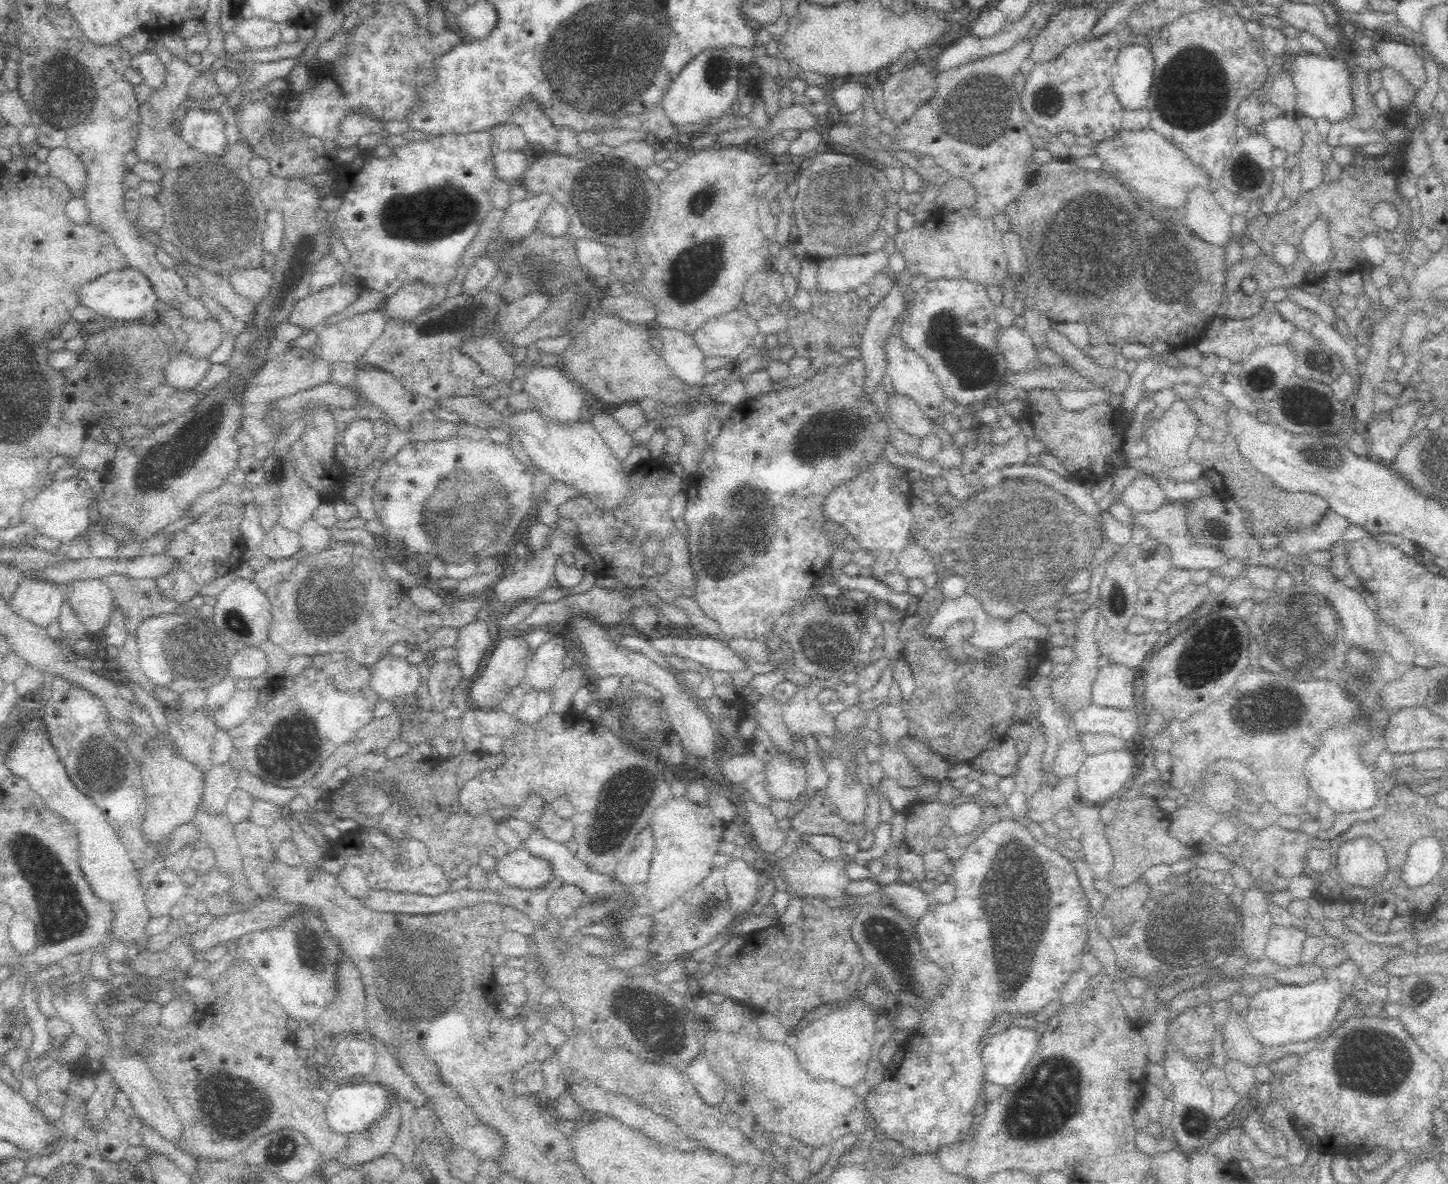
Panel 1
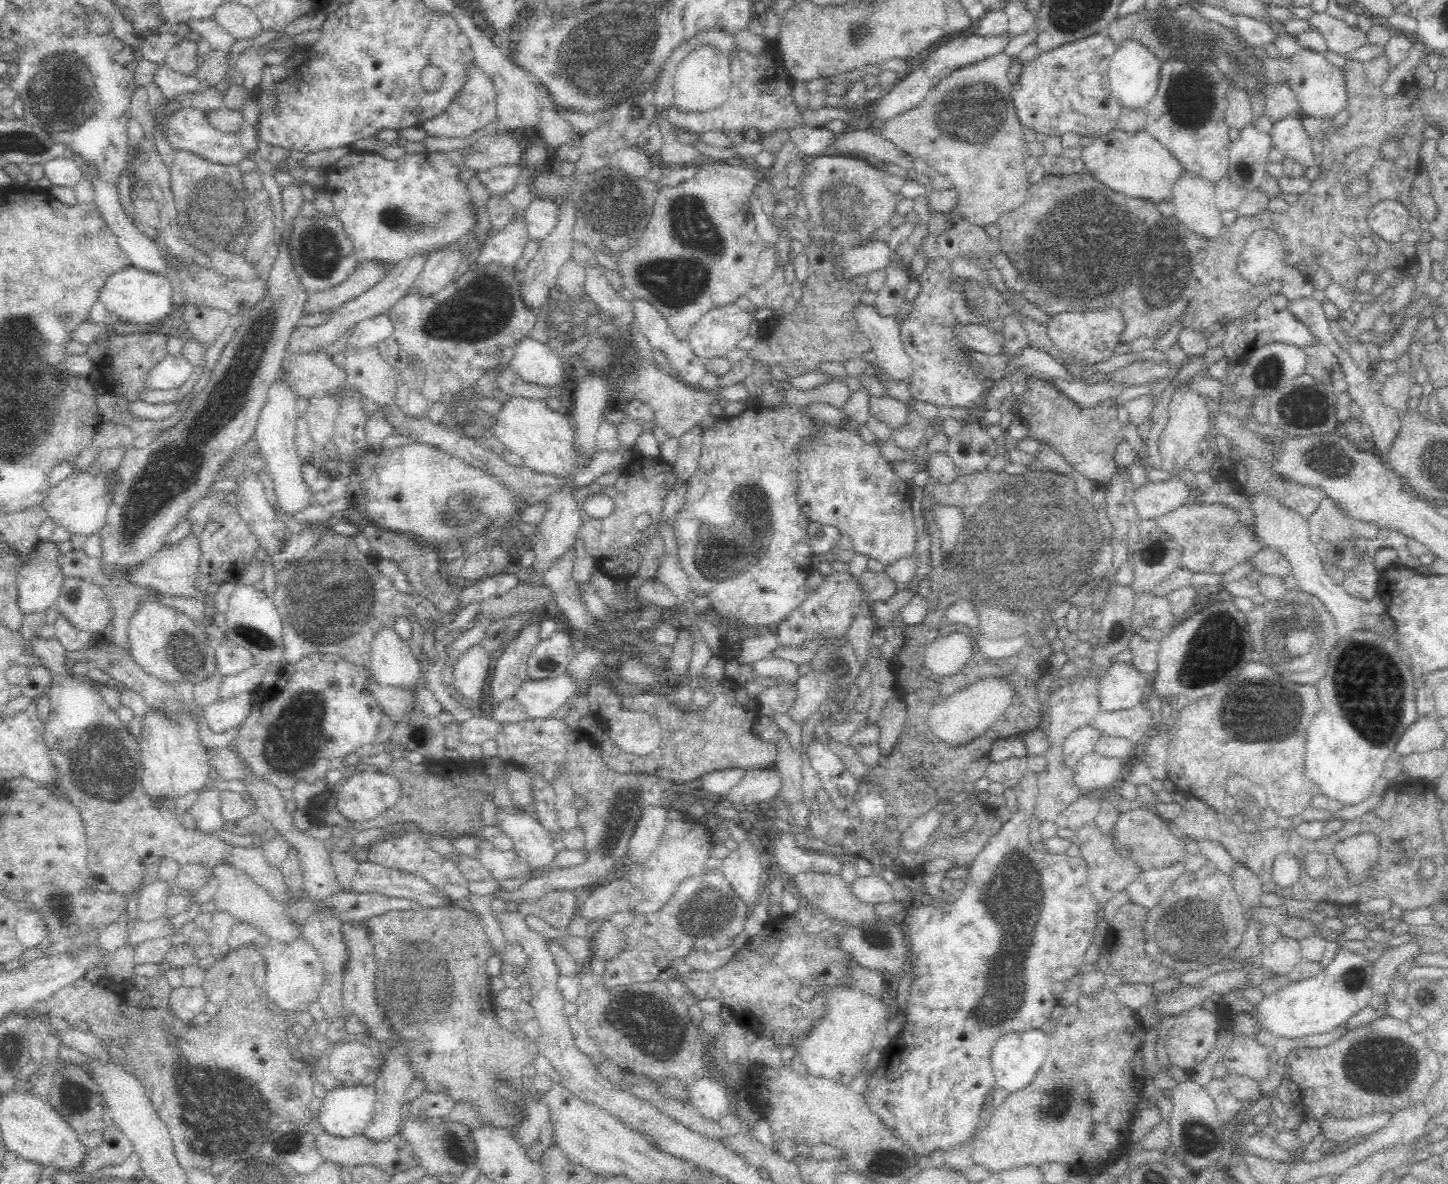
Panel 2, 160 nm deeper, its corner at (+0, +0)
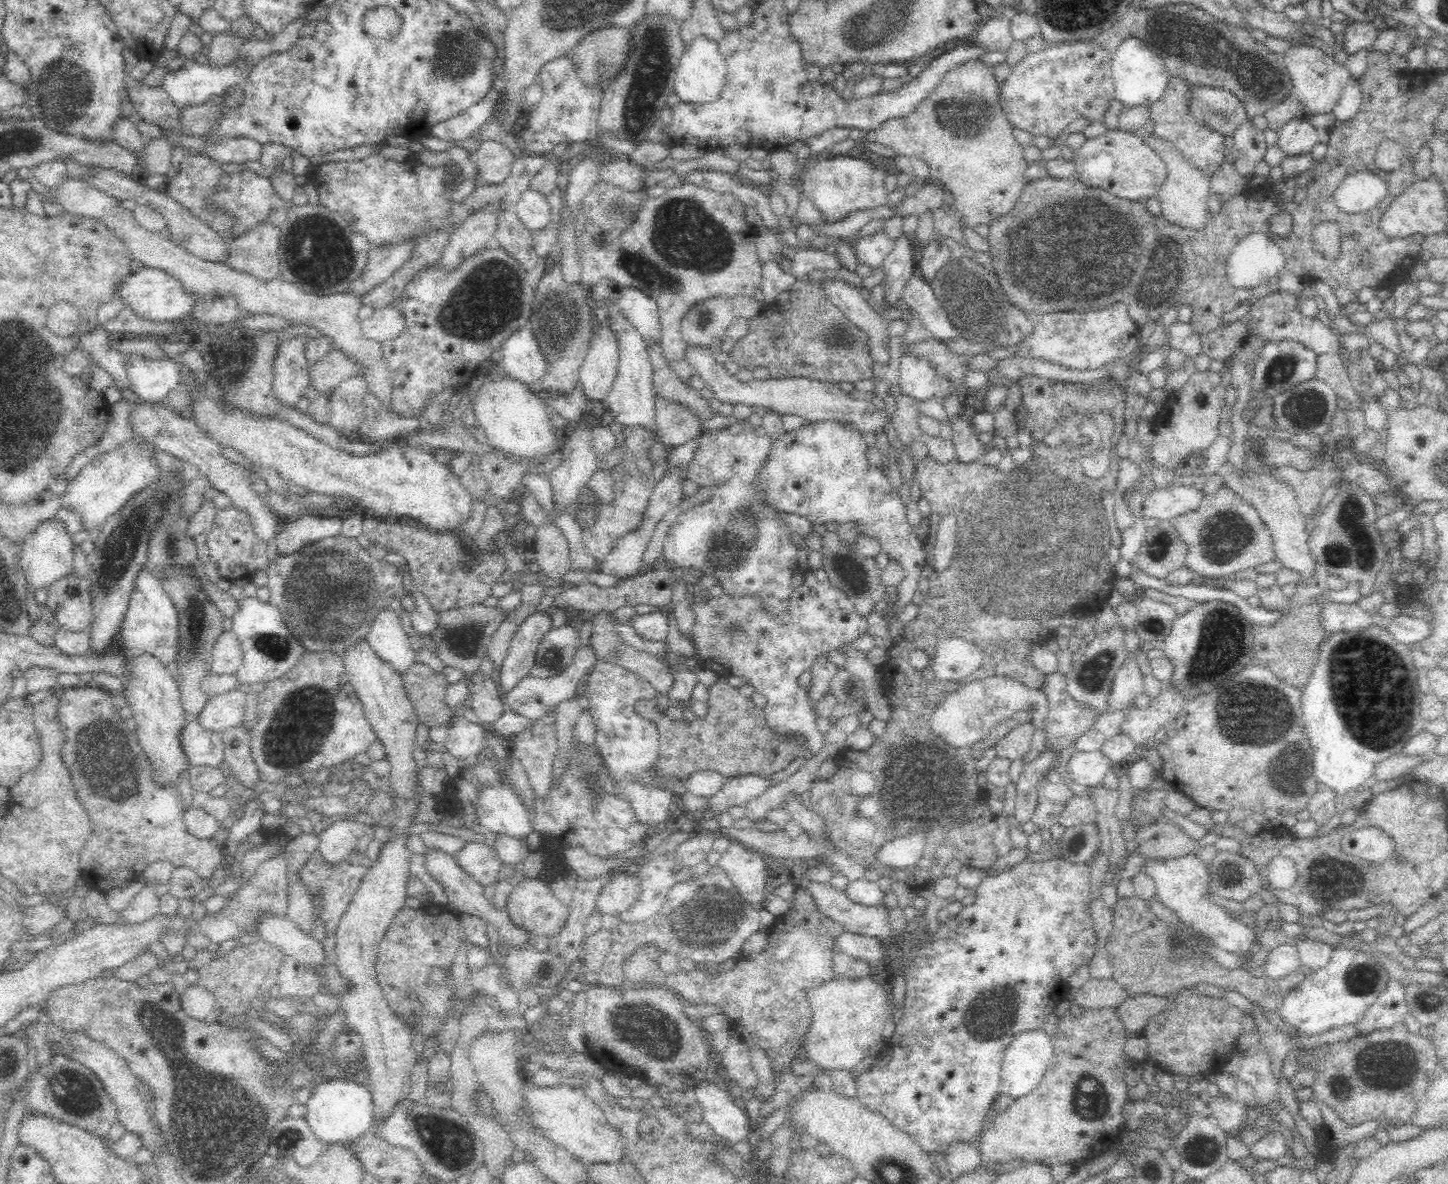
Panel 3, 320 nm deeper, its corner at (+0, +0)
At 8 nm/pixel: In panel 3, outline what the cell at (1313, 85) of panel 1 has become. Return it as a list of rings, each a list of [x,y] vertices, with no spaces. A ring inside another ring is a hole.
[[[1294,44],[1284,52],[1283,61],[1292,82],[1292,92],[1298,95],[1302,111],[1310,114],[1332,113],[1333,108],[1340,102],[1344,89],[1352,80],[1352,74],[1344,65],[1310,44]]]

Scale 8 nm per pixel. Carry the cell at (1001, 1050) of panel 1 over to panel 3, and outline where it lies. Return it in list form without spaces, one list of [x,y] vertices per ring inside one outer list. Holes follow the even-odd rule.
[[[1043,1029],[1021,1032],[1016,1035],[1011,1044],[1005,1048],[1000,1069],[999,1092],[1004,1095],[1008,1094],[1012,1098],[1020,1098],[1032,1092],[1032,1088],[1040,1084],[1048,1064],[1052,1062],[1052,1046],[1052,1039]]]

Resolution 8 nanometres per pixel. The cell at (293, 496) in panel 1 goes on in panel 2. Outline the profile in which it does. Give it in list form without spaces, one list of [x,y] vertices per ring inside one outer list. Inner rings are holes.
[[[277,378],[269,388],[265,405],[260,411],[254,439],[258,442],[260,453],[262,453],[261,458],[266,461],[267,470],[273,479],[276,502],[281,512],[285,512],[287,516],[295,514],[297,516],[295,518],[301,518],[301,511],[307,508],[306,506],[310,506],[315,494],[302,476],[303,463],[295,446],[296,422],[299,418],[297,401],[298,398],[292,389],[284,384],[281,378]]]

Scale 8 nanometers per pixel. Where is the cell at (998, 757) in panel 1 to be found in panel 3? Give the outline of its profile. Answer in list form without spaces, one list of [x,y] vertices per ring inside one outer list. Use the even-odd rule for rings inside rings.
[[[1028,720],[1023,721],[995,744],[993,749],[996,757],[1007,758],[1010,761],[1024,758],[1030,750],[1034,732],[1035,728],[1031,723]]]

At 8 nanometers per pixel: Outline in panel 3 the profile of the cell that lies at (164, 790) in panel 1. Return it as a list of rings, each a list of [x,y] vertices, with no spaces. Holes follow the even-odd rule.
[[[130,656],[130,660],[130,678],[124,681],[124,696],[135,720],[135,738],[150,760],[152,780],[156,784],[176,784],[191,767],[187,752],[183,749],[183,740],[180,739],[188,720],[180,687],[171,672],[154,656]]]

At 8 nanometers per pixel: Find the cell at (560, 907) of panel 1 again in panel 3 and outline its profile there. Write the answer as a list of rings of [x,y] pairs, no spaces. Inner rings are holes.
[[[542,877],[535,879],[525,878],[514,887],[507,900],[506,908],[513,922],[532,932],[537,939],[557,938],[557,935],[564,929],[569,918],[569,907],[566,906],[566,903],[562,904],[554,896],[554,892],[552,892],[552,888],[550,888],[548,883],[549,880],[544,880]]]

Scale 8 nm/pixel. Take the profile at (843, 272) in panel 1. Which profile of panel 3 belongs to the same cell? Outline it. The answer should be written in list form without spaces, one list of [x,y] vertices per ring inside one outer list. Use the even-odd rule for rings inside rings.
[[[883,230],[859,239],[853,250],[857,264],[864,264],[874,269],[881,268],[884,259],[893,249],[893,244],[894,240]]]

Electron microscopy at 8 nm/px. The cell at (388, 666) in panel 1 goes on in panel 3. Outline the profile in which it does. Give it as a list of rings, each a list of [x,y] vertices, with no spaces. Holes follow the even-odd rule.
[[[392,608],[381,611],[376,620],[372,621],[366,641],[396,674],[404,674],[408,667],[417,662],[415,650]]]

